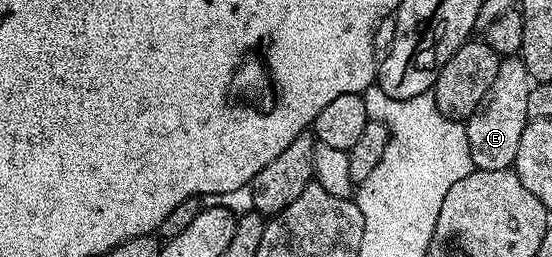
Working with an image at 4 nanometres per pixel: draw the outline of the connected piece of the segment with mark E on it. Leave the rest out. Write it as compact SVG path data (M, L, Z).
M520 57L502 58L499 73L495 73L495 81L491 84L491 89L487 89L487 97L479 101L475 113L465 123L467 145L476 170L512 168L515 153L519 153L519 137L523 137L523 129L530 121L527 93L531 93L533 85L534 82L527 73L527 65L523 65Z

